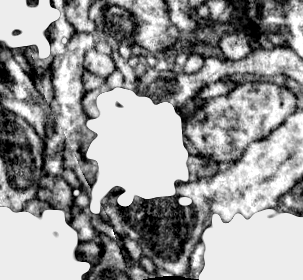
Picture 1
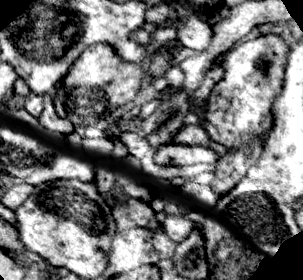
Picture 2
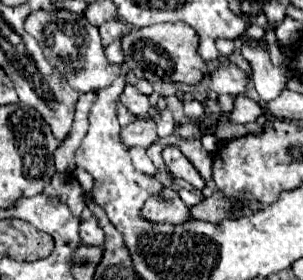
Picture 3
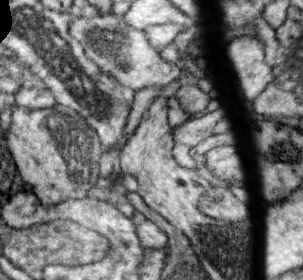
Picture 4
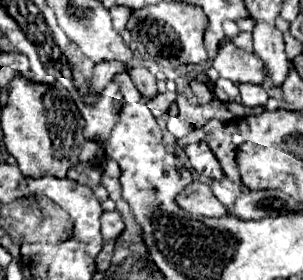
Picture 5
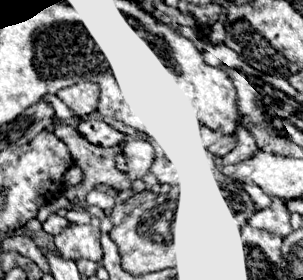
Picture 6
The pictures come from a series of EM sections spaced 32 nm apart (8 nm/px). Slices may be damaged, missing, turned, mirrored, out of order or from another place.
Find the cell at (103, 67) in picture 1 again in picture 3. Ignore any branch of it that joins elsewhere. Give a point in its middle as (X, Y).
(137, 103)

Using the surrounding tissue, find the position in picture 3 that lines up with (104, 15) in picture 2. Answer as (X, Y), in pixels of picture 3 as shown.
(211, 12)

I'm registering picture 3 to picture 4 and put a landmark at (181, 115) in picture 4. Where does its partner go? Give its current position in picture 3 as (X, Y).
(129, 116)

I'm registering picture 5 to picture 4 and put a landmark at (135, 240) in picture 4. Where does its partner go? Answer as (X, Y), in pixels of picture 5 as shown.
(99, 225)

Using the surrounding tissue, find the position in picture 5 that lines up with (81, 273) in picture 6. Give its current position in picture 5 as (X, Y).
(252, 37)

